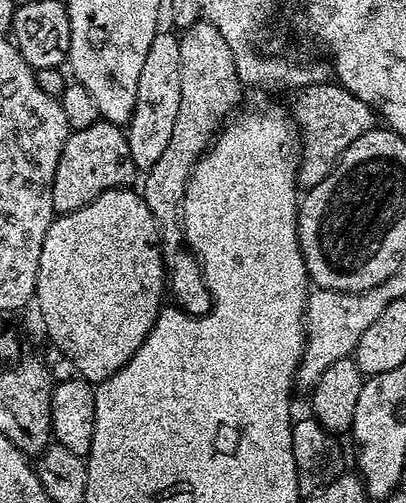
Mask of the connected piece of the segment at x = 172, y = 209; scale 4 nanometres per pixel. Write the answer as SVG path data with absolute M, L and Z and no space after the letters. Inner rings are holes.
M191 23L183 28L179 41L182 97L178 101L178 118L174 120L174 129L162 157L158 157L158 161L154 161L152 168L143 176L142 194L150 213L154 213L156 226L163 232L162 250L170 276L170 295L176 298L173 299L175 306L188 315L207 315L212 310L212 293L204 283L201 264L182 242L181 232L177 230L178 216L182 211L184 190L192 167L205 154L225 120L241 106L242 73L236 68L230 45L226 45L222 33L218 33L212 23Z

